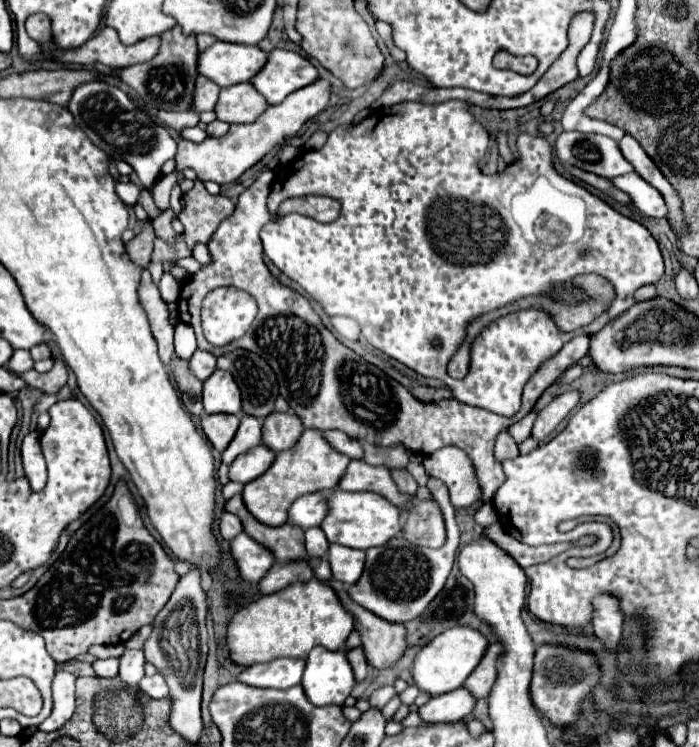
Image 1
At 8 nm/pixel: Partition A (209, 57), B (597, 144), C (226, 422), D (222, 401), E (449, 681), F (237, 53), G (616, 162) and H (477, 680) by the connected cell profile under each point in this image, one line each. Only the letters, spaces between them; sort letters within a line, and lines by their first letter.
A F
B G
C
D
E
H

